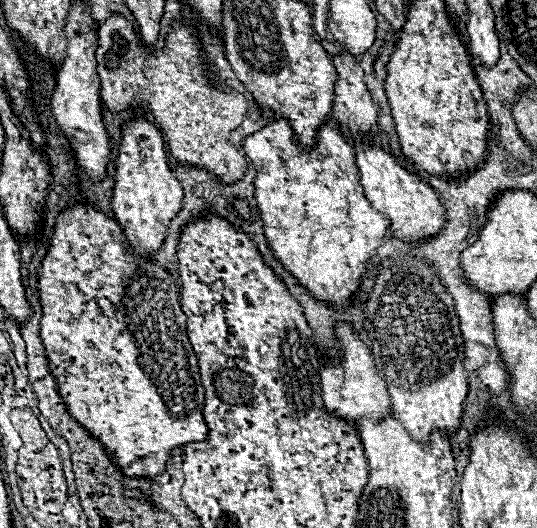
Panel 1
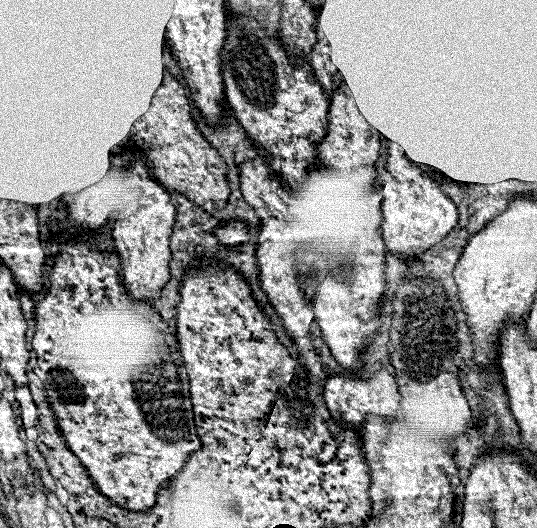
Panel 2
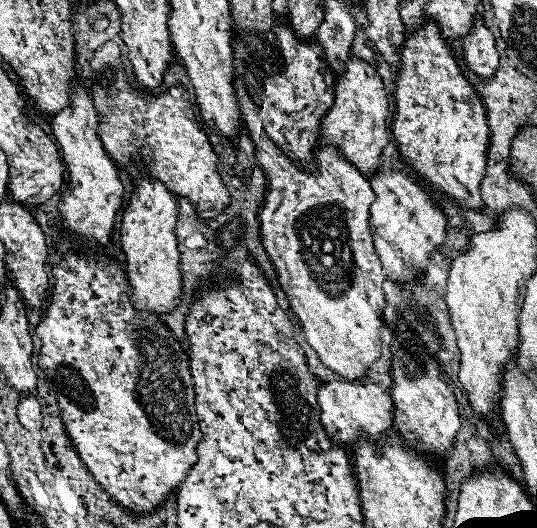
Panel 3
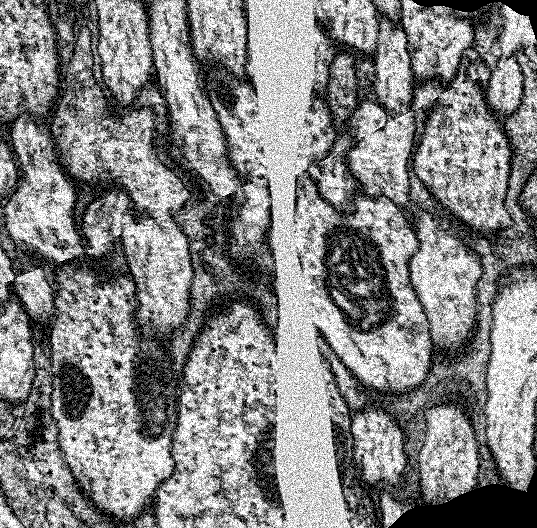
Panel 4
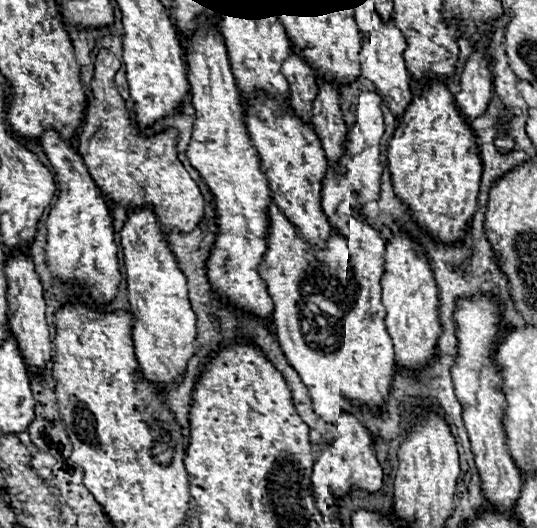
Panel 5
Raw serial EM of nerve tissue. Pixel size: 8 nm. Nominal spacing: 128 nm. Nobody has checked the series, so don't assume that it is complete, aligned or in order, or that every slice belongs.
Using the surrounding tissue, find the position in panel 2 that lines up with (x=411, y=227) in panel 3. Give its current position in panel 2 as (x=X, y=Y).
(x=417, y=225)

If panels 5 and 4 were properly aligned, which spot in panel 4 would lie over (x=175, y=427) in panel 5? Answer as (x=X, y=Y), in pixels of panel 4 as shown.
(x=163, y=408)

